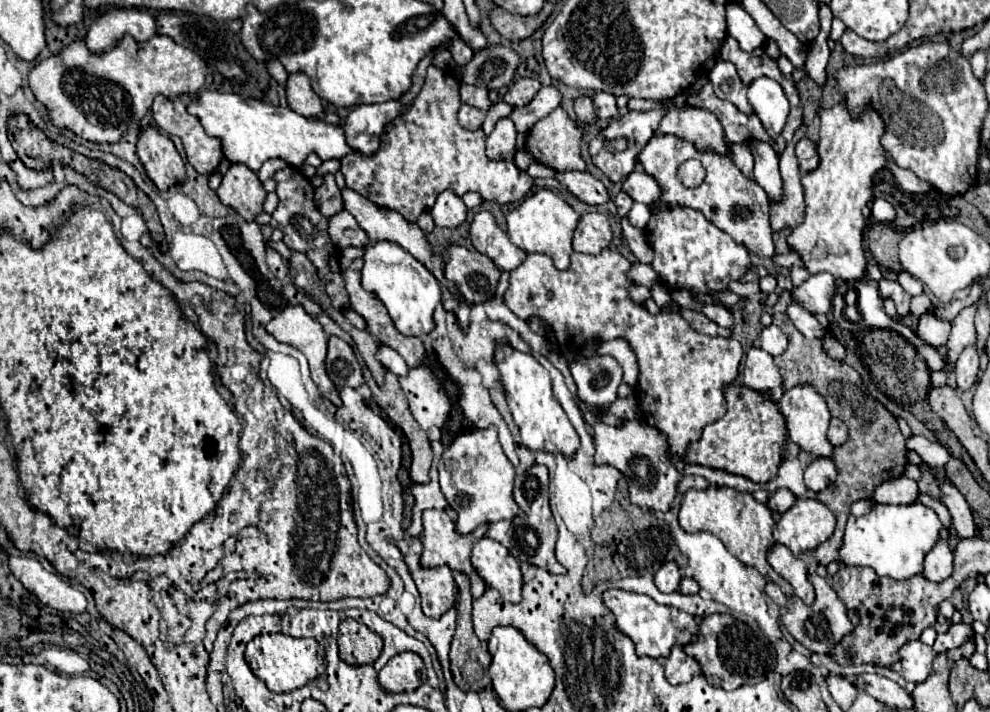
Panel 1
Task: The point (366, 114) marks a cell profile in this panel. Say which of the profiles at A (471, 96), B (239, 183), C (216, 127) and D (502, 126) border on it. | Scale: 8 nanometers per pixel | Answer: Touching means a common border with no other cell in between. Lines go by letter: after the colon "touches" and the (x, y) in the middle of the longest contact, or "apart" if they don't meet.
A: apart
B: apart
C: touches (345, 139)
D: apart

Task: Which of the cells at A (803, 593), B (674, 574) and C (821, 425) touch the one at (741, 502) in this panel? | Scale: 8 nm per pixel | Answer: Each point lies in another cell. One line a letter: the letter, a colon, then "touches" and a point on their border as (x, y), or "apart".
A: touches (777, 572)
B: apart
C: apart

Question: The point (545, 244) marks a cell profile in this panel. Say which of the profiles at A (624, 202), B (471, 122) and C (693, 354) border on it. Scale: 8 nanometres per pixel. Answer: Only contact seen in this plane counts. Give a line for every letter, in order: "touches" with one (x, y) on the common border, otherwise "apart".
A: apart
B: apart
C: touches (552, 259)

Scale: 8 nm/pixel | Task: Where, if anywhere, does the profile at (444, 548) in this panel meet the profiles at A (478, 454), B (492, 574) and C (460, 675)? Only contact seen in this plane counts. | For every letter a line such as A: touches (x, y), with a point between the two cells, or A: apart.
A: touches (455, 523)
B: touches (473, 565)
C: touches (468, 580)

